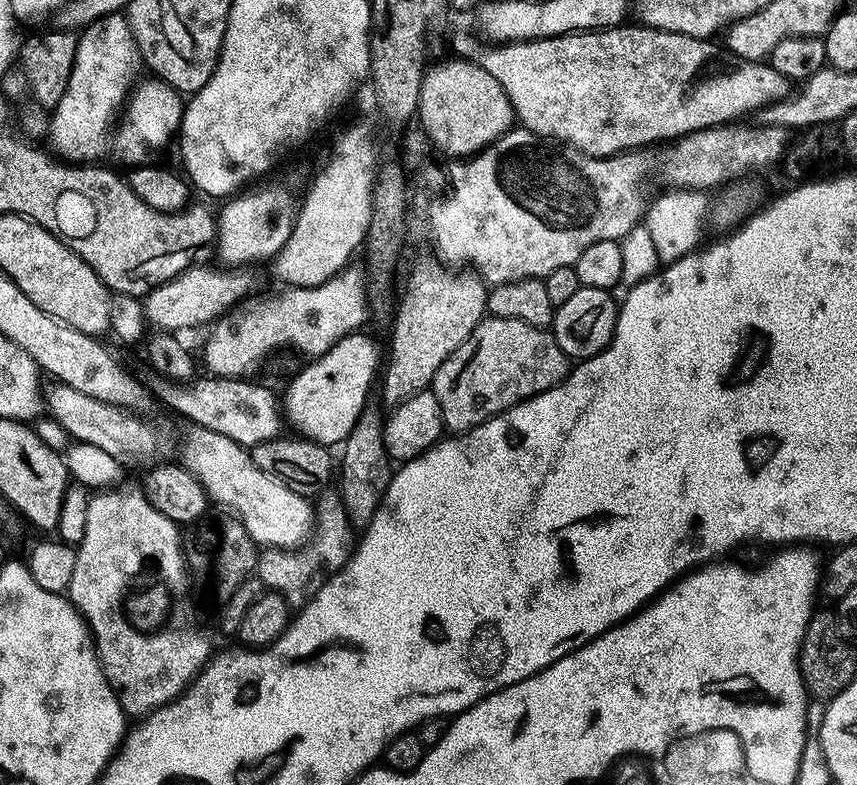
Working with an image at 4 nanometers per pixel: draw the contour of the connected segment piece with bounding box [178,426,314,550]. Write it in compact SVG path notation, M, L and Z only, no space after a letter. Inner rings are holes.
M195 426L187 429L184 441L180 444L179 463L187 468L194 478L208 494L209 501L221 504L221 509L227 510L231 515L238 516L240 521L246 526L250 538L256 541L257 545L267 546L272 550L295 550L307 539L314 526L314 508L305 497L298 495L290 486L278 482L266 470L258 470L252 461L252 453L247 447L230 438L226 434L214 434L214 430L197 428Z

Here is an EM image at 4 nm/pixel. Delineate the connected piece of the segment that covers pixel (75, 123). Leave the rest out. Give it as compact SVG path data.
M115 12L109 16L98 18L93 24L89 24L87 28L79 33L79 40L77 42L77 52L74 54L73 72L70 74L69 81L66 85L66 92L62 95L61 101L58 102L54 111L51 113L51 131L50 141L56 146L55 151L61 157L67 158L72 162L96 162L99 156L104 156L114 144L114 129L118 124L118 113L125 107L126 101L130 95L130 89L137 83L138 77L141 75L140 68L142 69L142 57L140 54L140 47L136 44L136 38L132 33L132 27L128 24L127 15Z

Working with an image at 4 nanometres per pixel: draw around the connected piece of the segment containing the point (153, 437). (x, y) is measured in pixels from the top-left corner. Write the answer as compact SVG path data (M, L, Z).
M59 382L51 385L53 388L46 392L46 412L49 417L56 420L68 432L69 437L73 441L89 443L90 446L98 446L104 450L110 457L116 459L125 469L140 468L147 469L149 466L155 465L157 462L163 461L164 456L168 452L168 444L164 441L164 436L152 424L147 424L144 418L133 414L122 408L115 408L106 402L102 402L98 398L90 398L86 394L82 394L78 390L74 390L68 384Z

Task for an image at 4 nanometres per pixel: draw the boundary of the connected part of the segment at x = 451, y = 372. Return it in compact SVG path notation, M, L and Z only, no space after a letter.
M488 316L480 321L480 324L468 338L456 350L454 350L442 362L442 366L438 366L438 370L434 374L430 390L438 398L438 406L440 407L440 416L444 419L444 427L449 433L459 434L462 432L468 432L472 428L477 428L482 422L486 422L492 416L499 416L501 412L504 412L508 408L513 408L516 404L522 400L528 400L532 396L542 394L546 390L550 390L556 384L560 383L570 371L570 357L566 355L564 351L558 346L558 342L552 337L551 331L548 328L535 328L530 326L526 322L518 322L518 318L498 318L497 316Z

